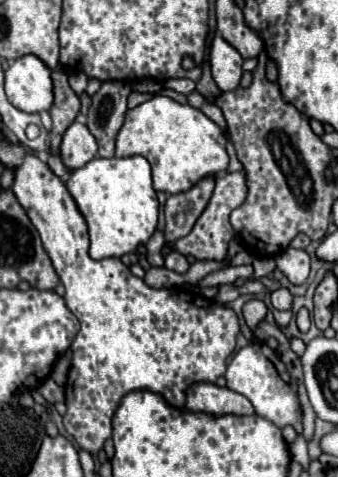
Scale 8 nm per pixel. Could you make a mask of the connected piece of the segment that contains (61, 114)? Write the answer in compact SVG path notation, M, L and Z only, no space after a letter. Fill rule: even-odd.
M55 69L51 73L51 79L53 79L55 99L49 109L51 119L53 119L53 129L49 131L49 137L51 137L51 153L59 155L61 137L79 113L79 97L71 91L71 87L67 83L67 75L61 69Z

